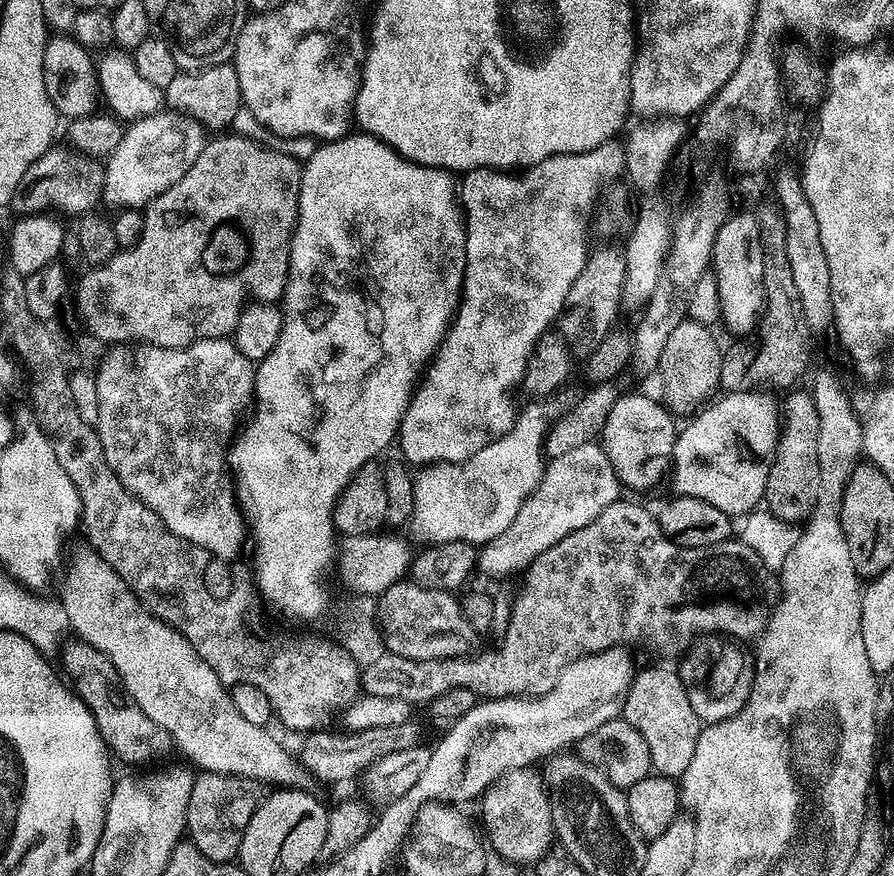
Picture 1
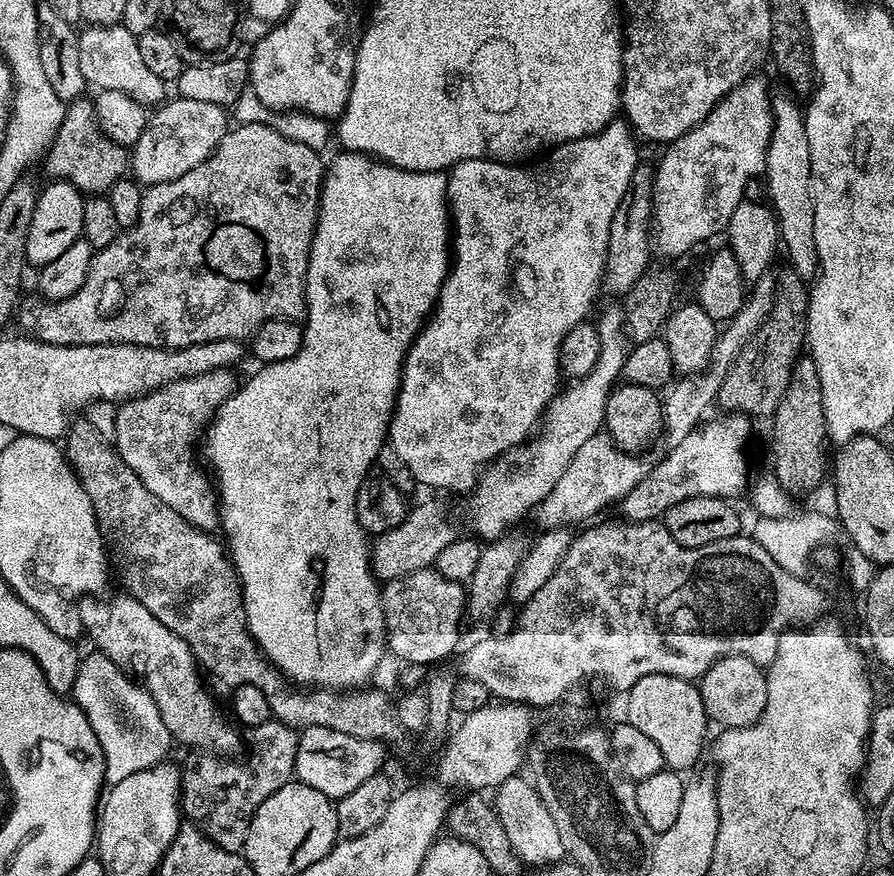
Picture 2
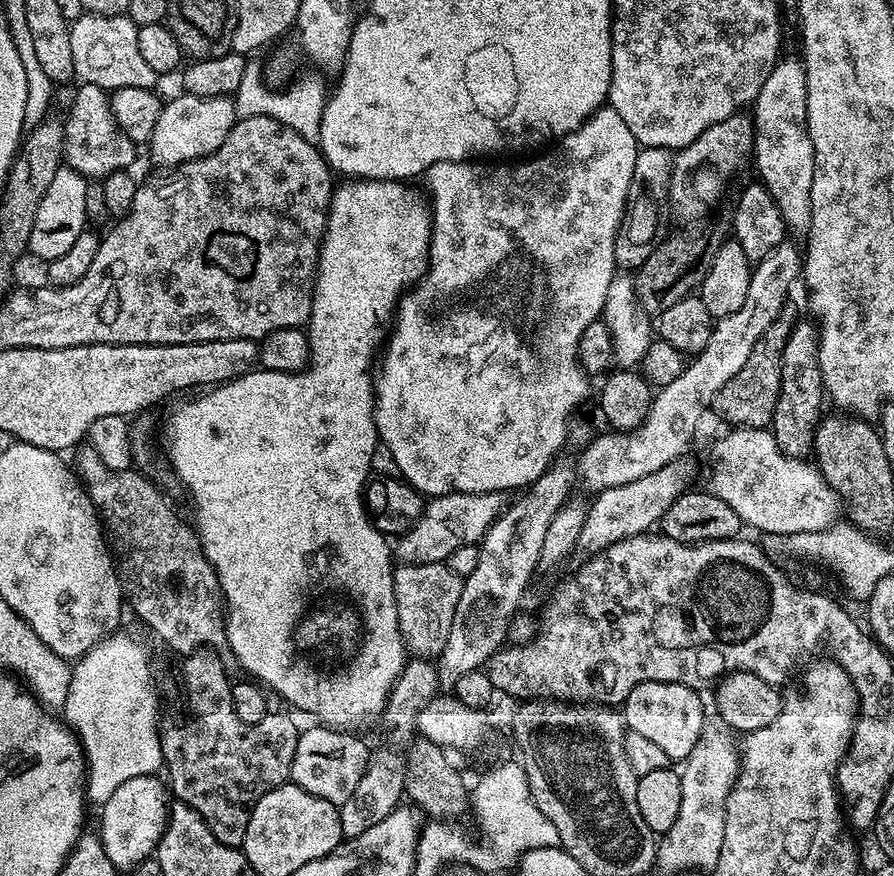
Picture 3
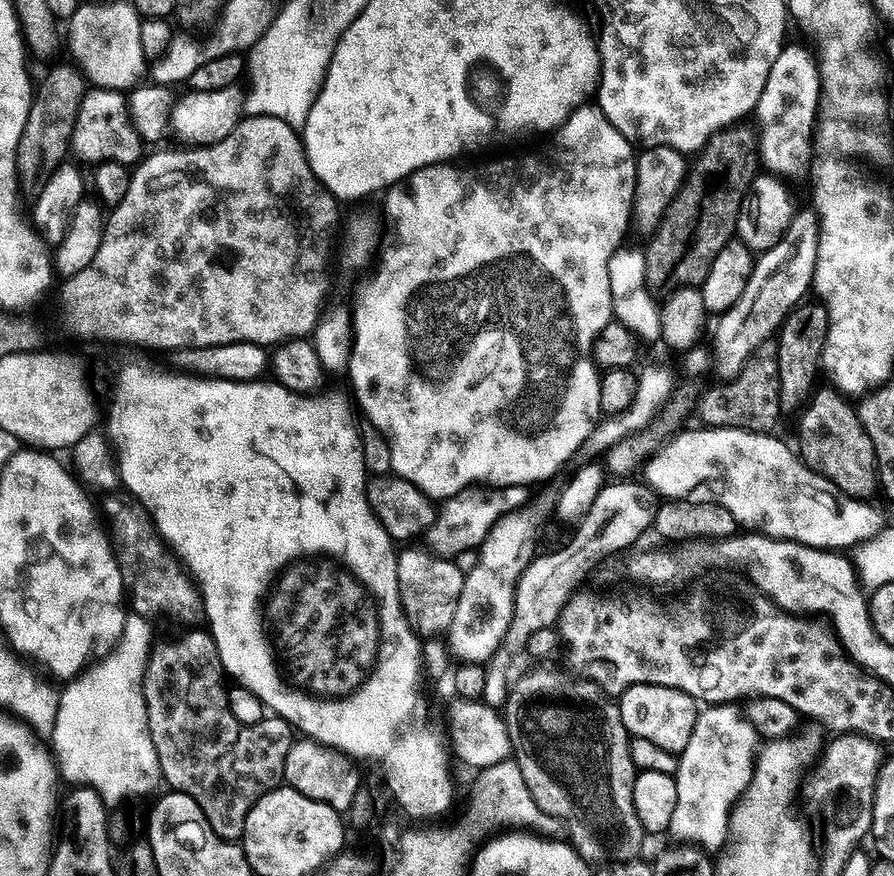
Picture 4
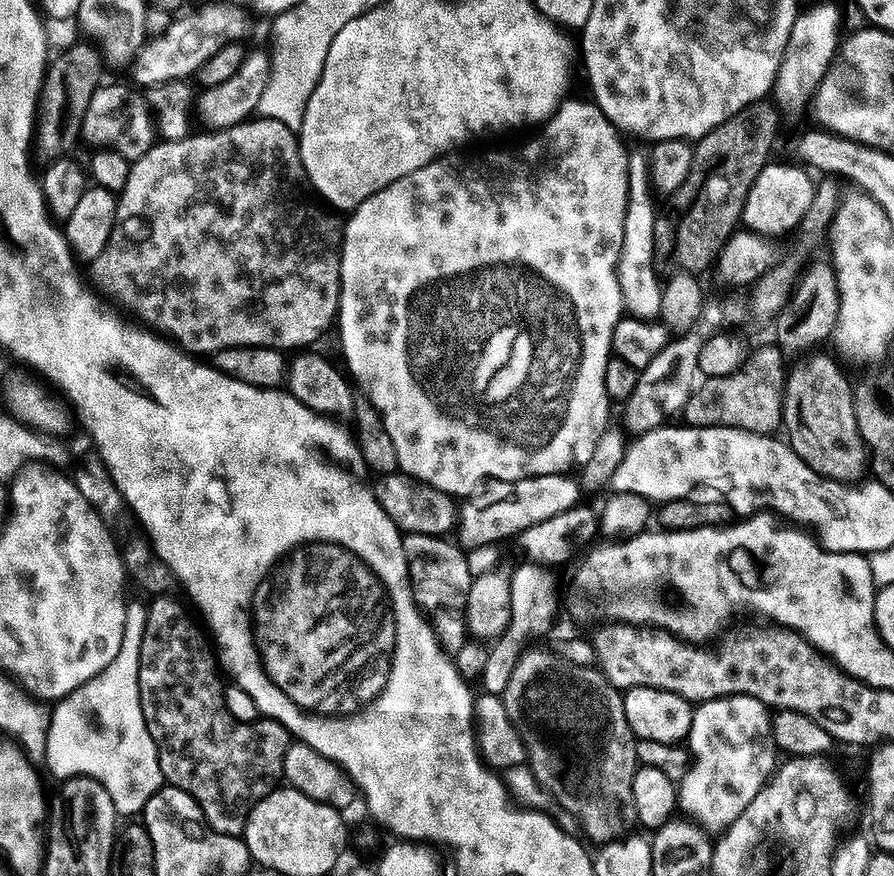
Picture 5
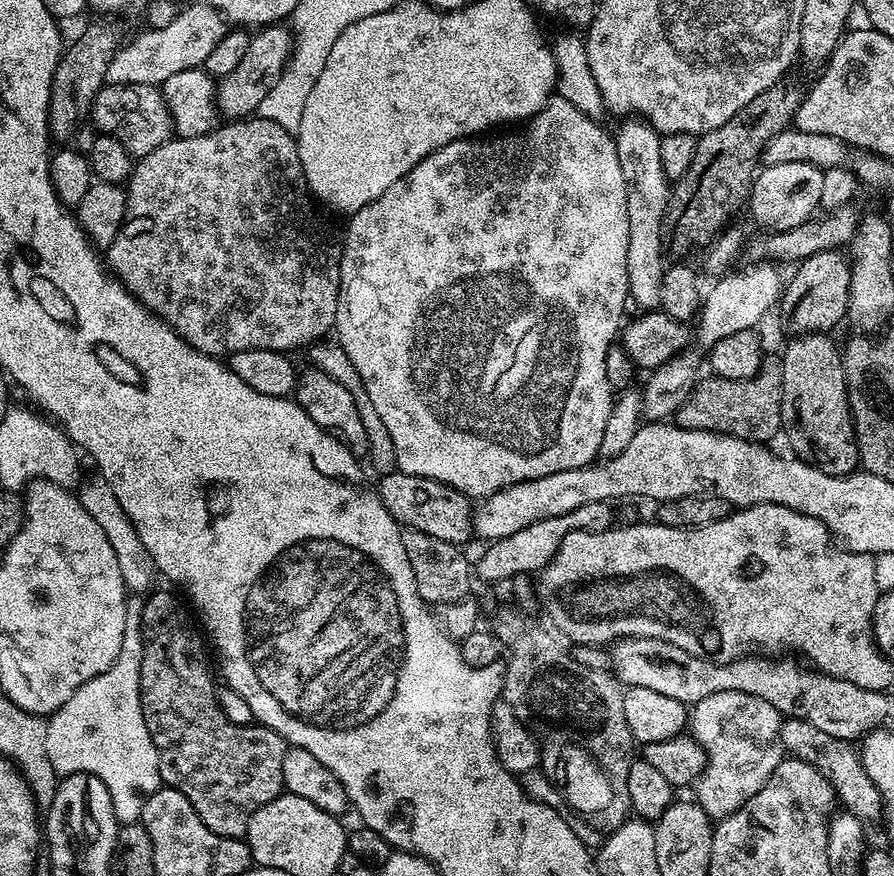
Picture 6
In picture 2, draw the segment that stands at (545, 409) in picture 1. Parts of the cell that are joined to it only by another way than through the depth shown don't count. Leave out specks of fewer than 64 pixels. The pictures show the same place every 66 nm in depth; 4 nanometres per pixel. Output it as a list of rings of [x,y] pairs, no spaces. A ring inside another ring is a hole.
[[[620,306],[606,309],[601,314],[600,320],[595,321],[595,325],[600,335],[600,357],[596,368],[590,370],[588,376],[569,383],[569,388],[567,385],[556,393],[542,417],[542,431],[515,449],[516,460],[508,461],[508,458],[501,458],[495,461],[477,479],[475,488],[471,489],[473,528],[471,531],[477,537],[488,542],[503,537],[509,531],[508,524],[516,523],[528,511],[531,513],[546,498],[546,494],[554,490],[554,482],[558,482],[558,478],[562,476],[574,454],[578,453],[596,432],[604,428],[604,407],[608,395],[621,379],[620,371],[623,368],[625,371],[629,363],[630,339],[629,333],[624,328],[623,310]]]

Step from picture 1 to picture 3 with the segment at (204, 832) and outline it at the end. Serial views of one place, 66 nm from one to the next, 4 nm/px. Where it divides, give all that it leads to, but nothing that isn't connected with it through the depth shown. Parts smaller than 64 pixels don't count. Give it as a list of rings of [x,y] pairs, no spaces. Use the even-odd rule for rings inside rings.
[[[198,647],[180,660],[180,684],[192,711],[192,724],[172,720],[161,727],[162,768],[168,771],[166,784],[171,795],[194,809],[218,842],[240,848],[254,806],[270,790],[289,783],[301,729],[286,713],[276,710],[269,711],[262,722],[242,722],[234,714],[232,684],[219,655],[213,647]]]

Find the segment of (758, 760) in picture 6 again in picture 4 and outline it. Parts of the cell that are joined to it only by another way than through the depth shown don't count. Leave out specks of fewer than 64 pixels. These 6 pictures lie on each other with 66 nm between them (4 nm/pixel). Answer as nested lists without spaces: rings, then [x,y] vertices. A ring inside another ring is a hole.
[[[735,703],[705,707],[705,712],[703,709],[697,715],[694,730],[690,734],[690,742],[686,742],[686,746],[678,753],[678,763],[674,773],[678,786],[678,806],[674,806],[674,818],[670,818],[668,832],[680,839],[677,841],[701,850],[723,849],[728,840],[730,813],[752,780],[752,769],[758,755],[758,737],[747,715],[736,708],[738,707]]]

